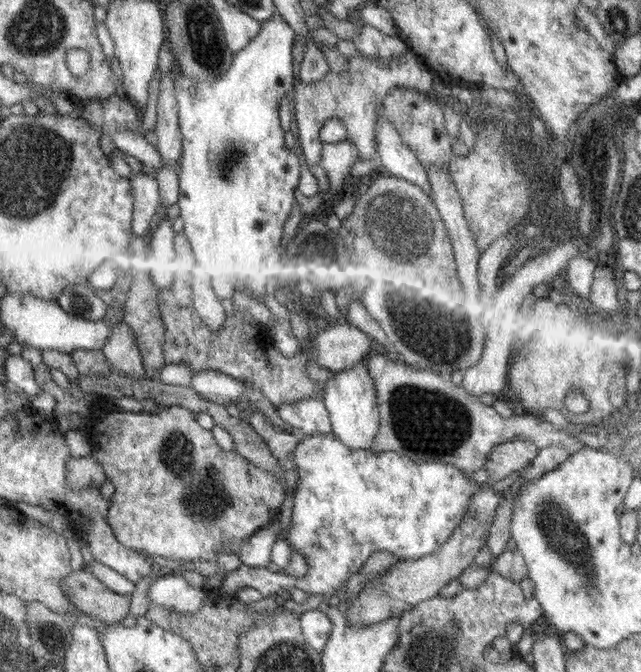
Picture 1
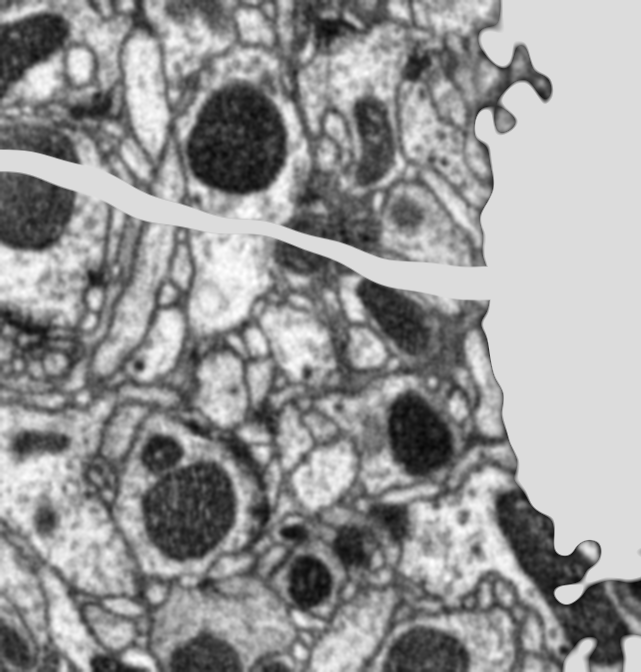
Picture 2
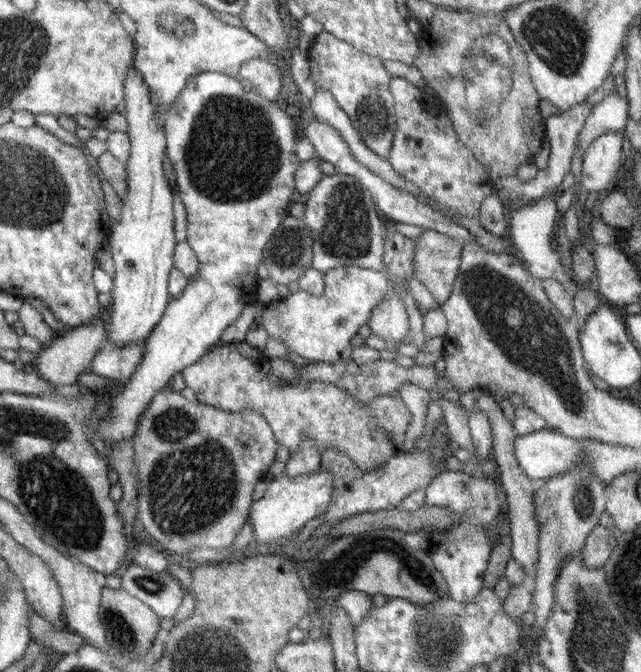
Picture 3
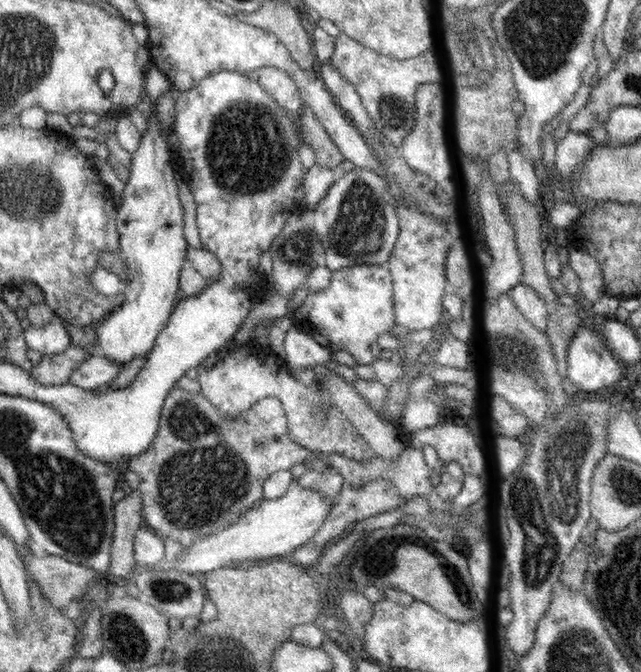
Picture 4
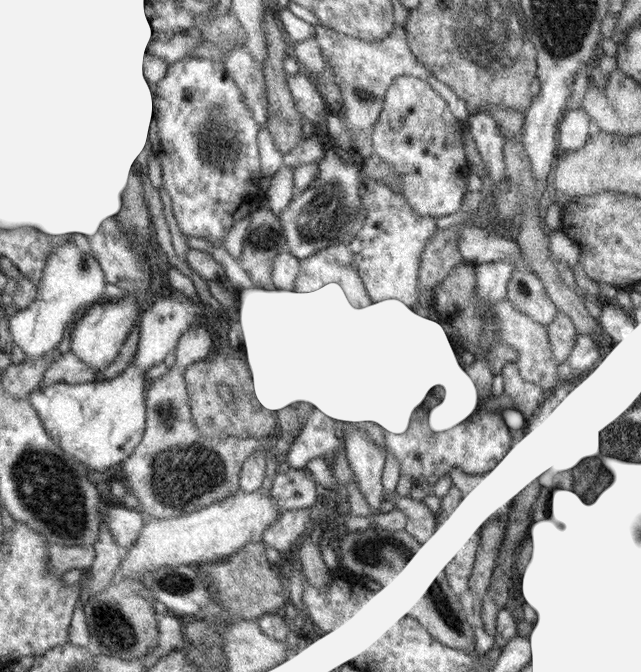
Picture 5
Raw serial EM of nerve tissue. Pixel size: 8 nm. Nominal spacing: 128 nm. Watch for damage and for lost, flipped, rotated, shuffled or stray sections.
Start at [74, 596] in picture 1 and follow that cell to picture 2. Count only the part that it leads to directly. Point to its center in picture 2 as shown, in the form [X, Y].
[118, 634]

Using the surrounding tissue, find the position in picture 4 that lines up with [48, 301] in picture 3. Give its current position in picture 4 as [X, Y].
[55, 300]

